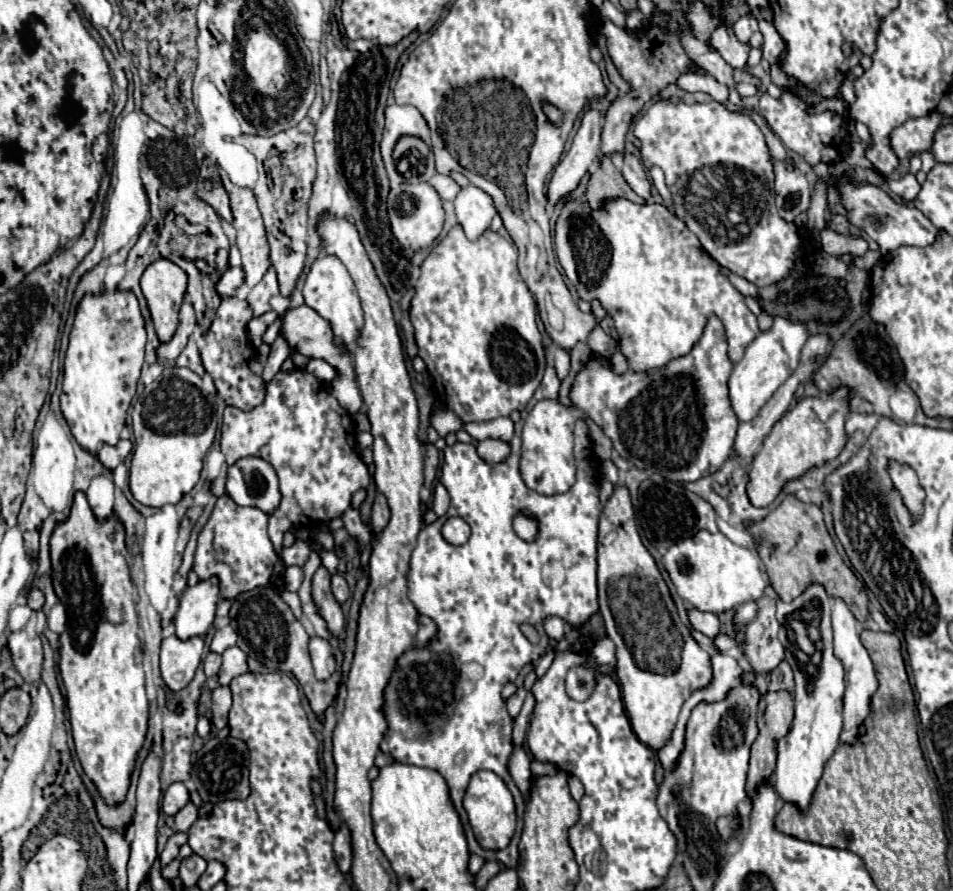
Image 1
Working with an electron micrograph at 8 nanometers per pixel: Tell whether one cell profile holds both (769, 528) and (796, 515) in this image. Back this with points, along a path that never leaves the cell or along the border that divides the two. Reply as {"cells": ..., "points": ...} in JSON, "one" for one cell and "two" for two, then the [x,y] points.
{"cells":"one","points":[[782,526]]}

